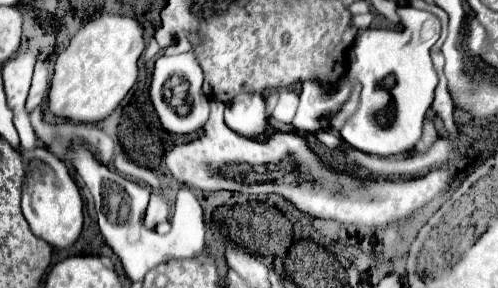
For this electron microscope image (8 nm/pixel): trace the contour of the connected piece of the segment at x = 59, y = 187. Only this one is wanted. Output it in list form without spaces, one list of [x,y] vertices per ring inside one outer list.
[[[37,146],[33,150],[17,148],[21,152],[25,164],[23,178],[23,194],[21,194],[21,210],[25,220],[29,222],[33,234],[55,248],[69,248],[81,234],[83,228],[83,200],[77,184],[73,182],[65,164],[53,156],[45,146]]]

